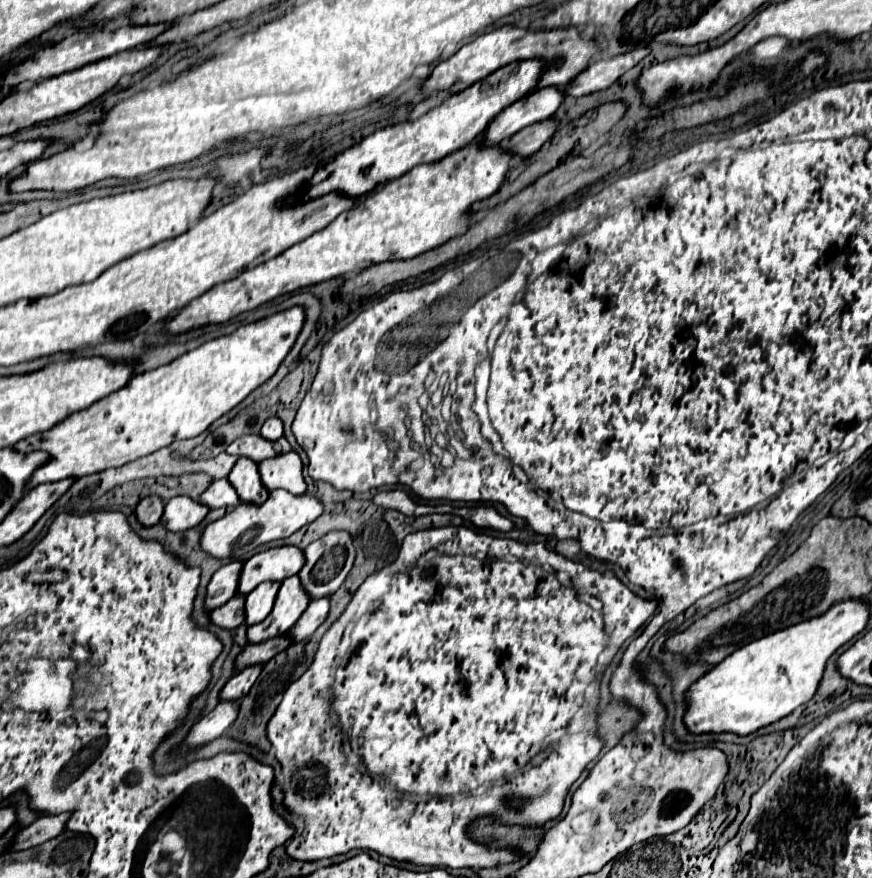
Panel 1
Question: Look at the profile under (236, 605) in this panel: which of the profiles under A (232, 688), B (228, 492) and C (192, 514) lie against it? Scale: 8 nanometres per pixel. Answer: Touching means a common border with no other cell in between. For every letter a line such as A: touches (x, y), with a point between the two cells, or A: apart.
A: apart
B: apart
C: apart

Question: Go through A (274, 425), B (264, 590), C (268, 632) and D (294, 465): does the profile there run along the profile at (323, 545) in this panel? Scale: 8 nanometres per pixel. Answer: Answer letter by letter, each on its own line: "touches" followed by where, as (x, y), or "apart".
A: apart
B: apart
C: touches (302, 587)
D: apart

